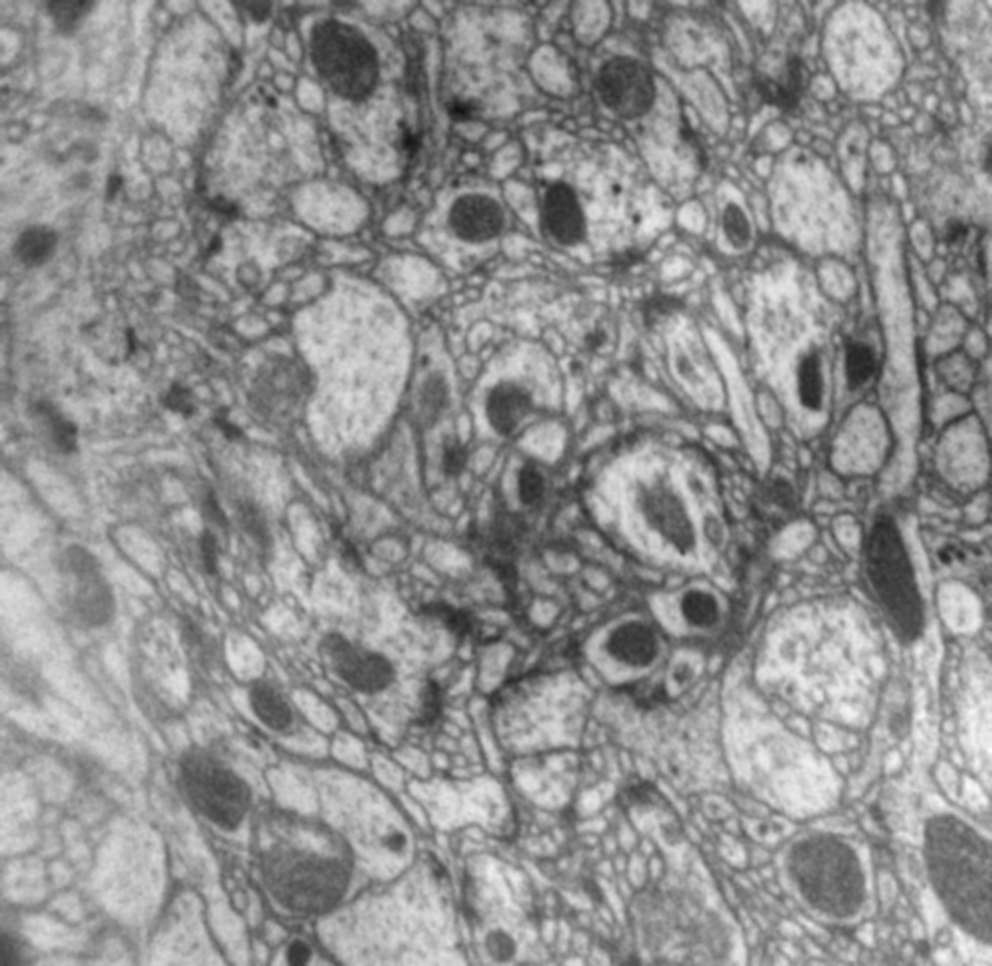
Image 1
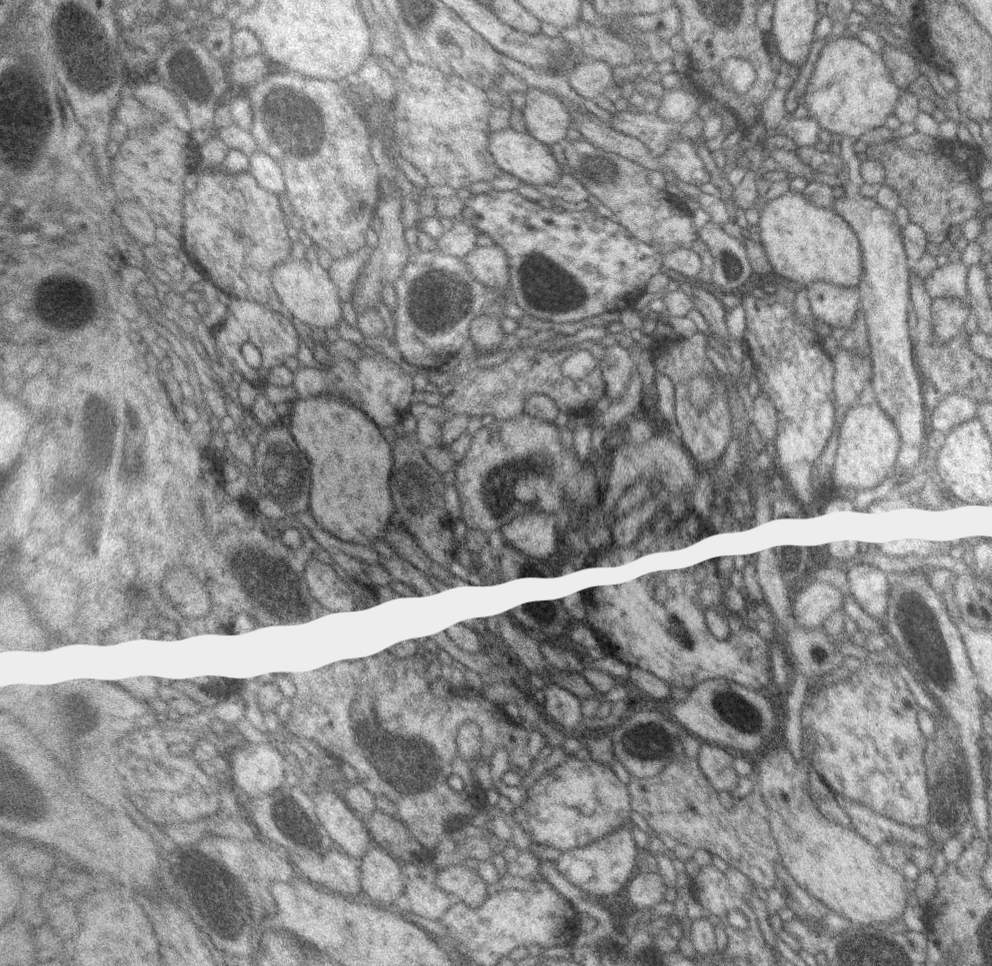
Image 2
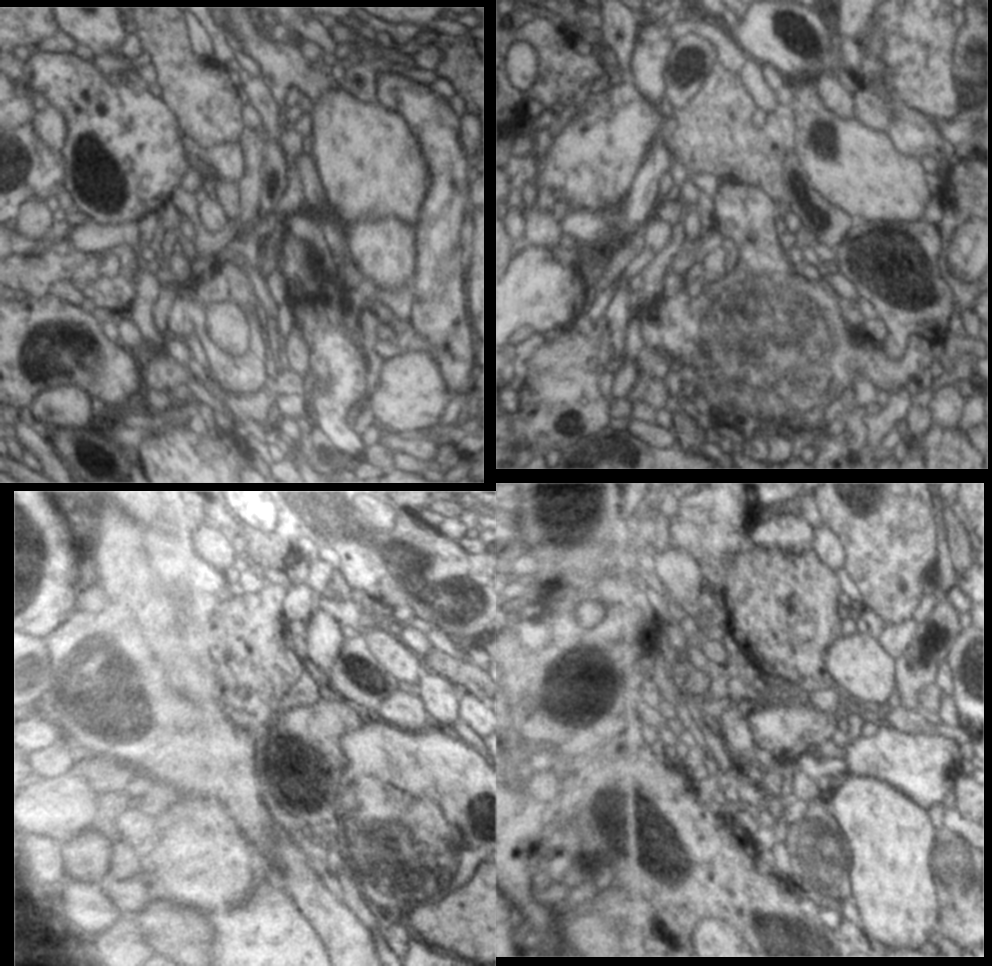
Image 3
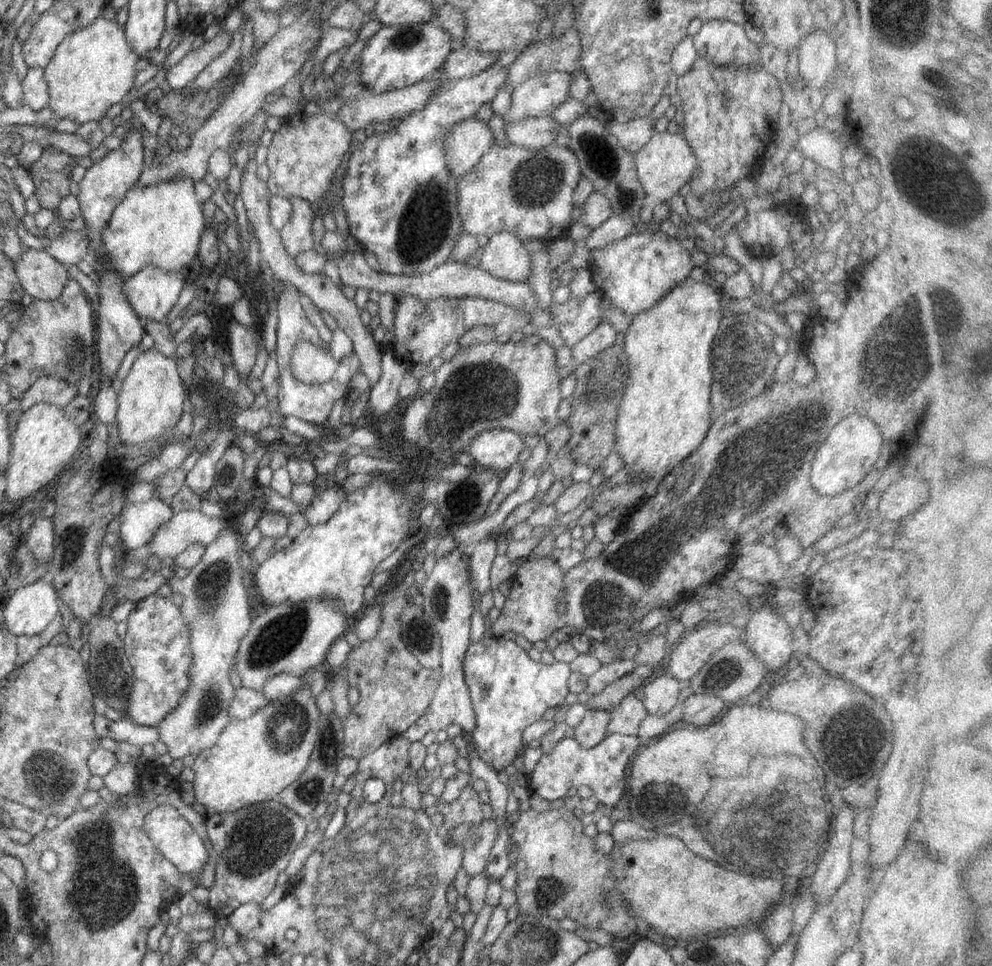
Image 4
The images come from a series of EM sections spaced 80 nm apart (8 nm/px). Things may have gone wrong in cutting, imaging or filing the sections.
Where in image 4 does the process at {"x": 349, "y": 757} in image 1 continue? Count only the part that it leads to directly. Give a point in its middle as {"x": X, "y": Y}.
{"x": 659, "y": 695}

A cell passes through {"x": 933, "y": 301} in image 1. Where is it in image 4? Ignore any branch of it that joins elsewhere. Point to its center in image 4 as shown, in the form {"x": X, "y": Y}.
{"x": 56, "y": 339}

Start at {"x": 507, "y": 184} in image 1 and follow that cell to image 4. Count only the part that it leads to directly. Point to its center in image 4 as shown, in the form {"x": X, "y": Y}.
{"x": 469, "y": 139}

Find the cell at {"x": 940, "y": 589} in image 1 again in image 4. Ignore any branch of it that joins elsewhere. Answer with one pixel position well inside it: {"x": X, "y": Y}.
{"x": 28, "y": 611}

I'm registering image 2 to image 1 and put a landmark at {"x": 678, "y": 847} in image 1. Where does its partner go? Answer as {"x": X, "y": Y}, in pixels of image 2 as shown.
{"x": 742, "y": 932}

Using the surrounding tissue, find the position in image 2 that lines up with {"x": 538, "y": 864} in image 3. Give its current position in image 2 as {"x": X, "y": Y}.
{"x": 2, "y": 495}

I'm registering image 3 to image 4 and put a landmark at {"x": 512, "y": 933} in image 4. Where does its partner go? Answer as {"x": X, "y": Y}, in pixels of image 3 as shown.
{"x": 623, "y": 445}

